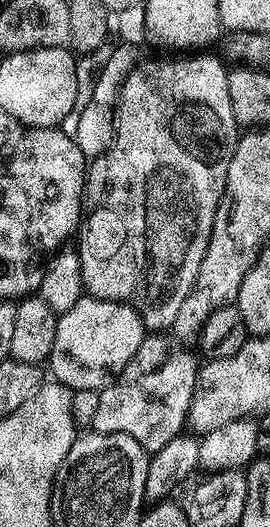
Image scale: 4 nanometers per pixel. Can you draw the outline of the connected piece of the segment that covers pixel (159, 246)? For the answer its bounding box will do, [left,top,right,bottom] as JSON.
[77,54,241,334]

